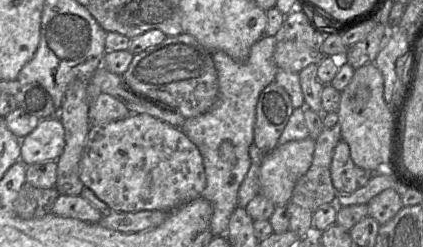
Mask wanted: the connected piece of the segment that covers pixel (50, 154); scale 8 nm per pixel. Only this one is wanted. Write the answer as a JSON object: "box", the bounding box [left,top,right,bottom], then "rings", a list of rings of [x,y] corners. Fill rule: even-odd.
{"box":[20,117,65,166],"rings":[[[58,117],[41,120],[37,127],[20,141],[20,160],[27,166],[44,161],[57,161],[65,147],[65,130]]]}

